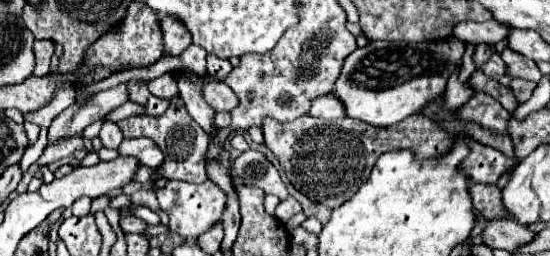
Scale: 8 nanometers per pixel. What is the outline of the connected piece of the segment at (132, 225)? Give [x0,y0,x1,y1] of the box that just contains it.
[120,217,150,239]

